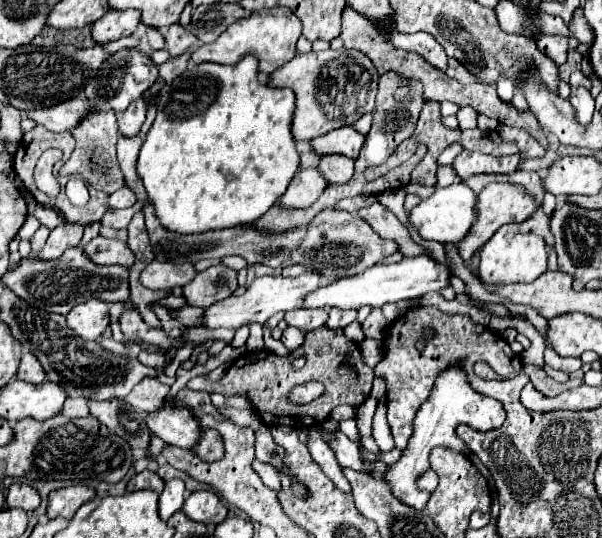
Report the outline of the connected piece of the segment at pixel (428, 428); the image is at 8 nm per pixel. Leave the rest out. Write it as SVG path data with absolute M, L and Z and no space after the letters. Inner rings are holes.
M453 363L439 373L429 399L419 407L419 411L413 419L413 435L409 437L409 443L403 449L401 459L387 467L387 471L383 473L383 481L389 485L395 499L399 499L401 503L405 503L413 509L423 509L429 499L429 493L421 491L417 487L417 479L429 469L429 451L435 445L443 445L443 447L449 447L455 451L469 453L465 443L455 433L457 425L463 423L477 431L491 431L491 429L497 429L499 425L503 425L503 421L505 421L503 405L491 397L485 397L485 395L473 391L461 365Z

